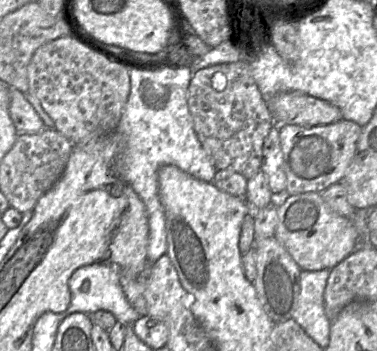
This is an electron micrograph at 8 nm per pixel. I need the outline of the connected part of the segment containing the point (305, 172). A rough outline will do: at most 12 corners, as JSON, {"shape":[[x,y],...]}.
{"shape":[[360,125],[279,127],[286,192],[340,182]]}

